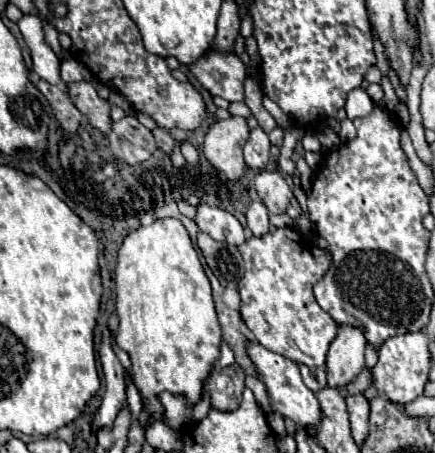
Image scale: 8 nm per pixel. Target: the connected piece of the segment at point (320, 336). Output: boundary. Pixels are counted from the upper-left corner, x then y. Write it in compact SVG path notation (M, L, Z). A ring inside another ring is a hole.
M279 228L261 238L247 238L239 246L245 260L245 276L239 282L241 316L257 342L293 362L325 366L327 348L337 334L337 322L315 302L313 280L321 280L331 258L327 250L313 246L295 228Z

